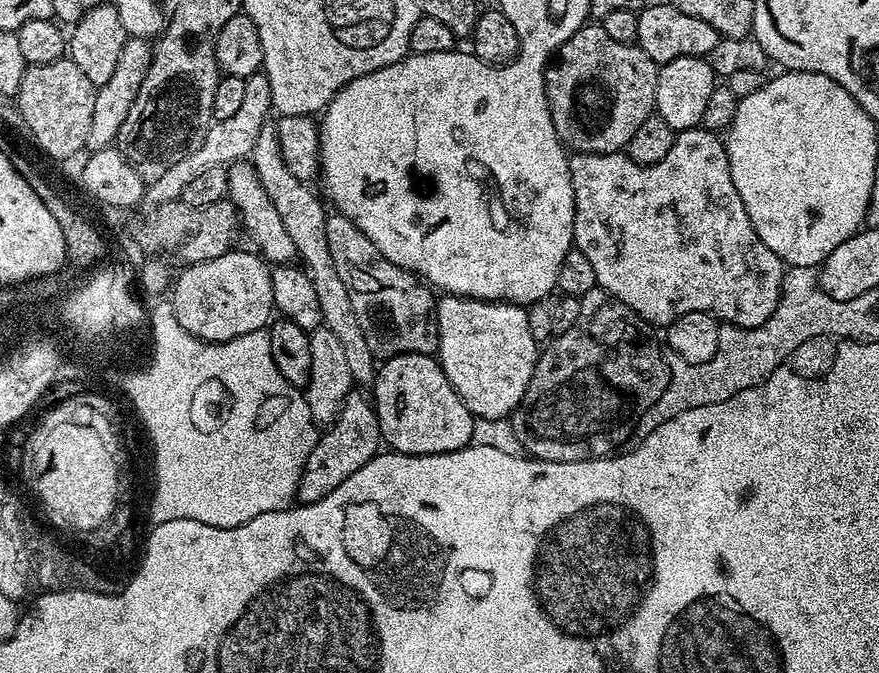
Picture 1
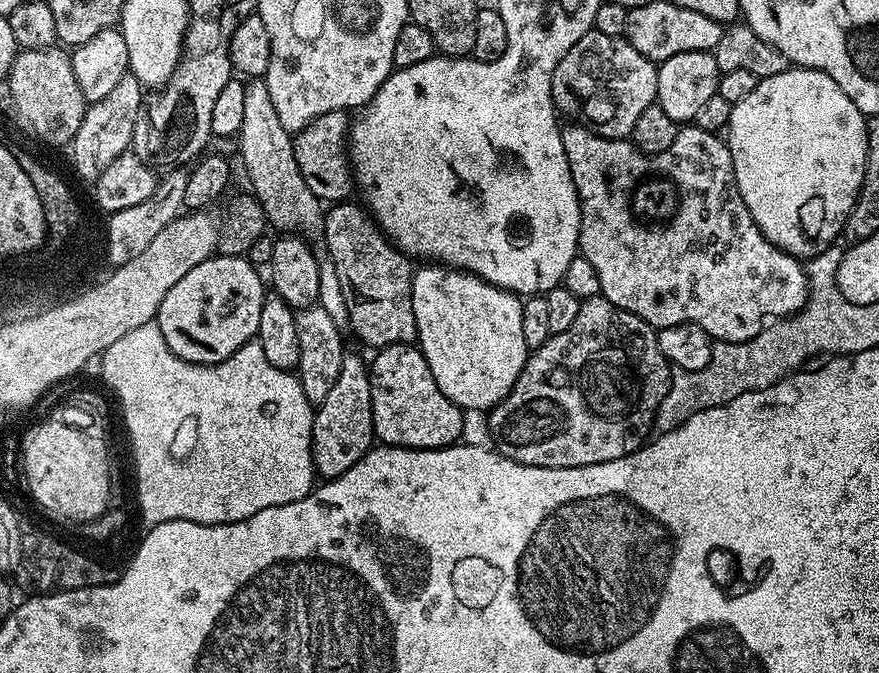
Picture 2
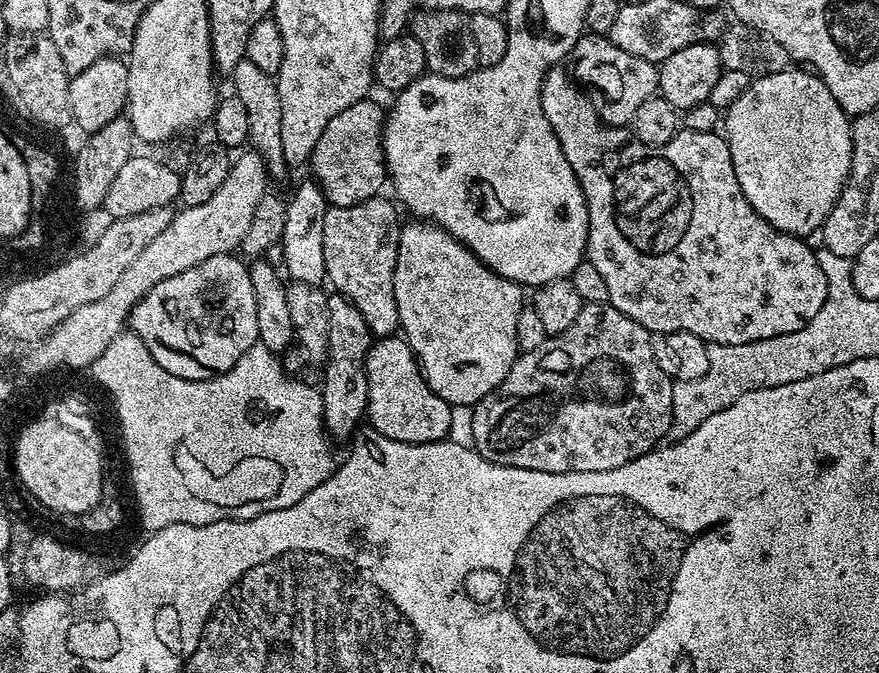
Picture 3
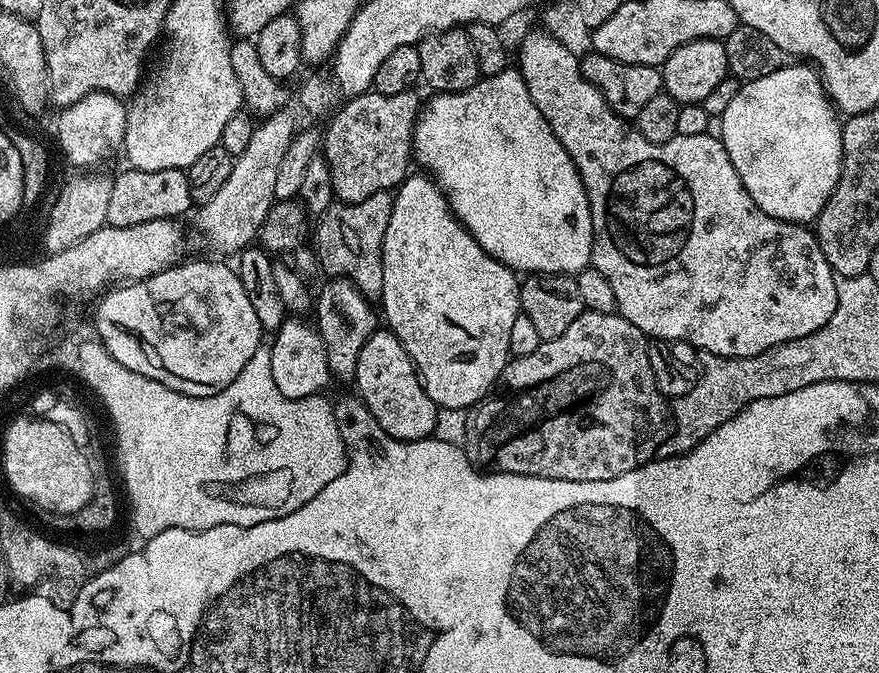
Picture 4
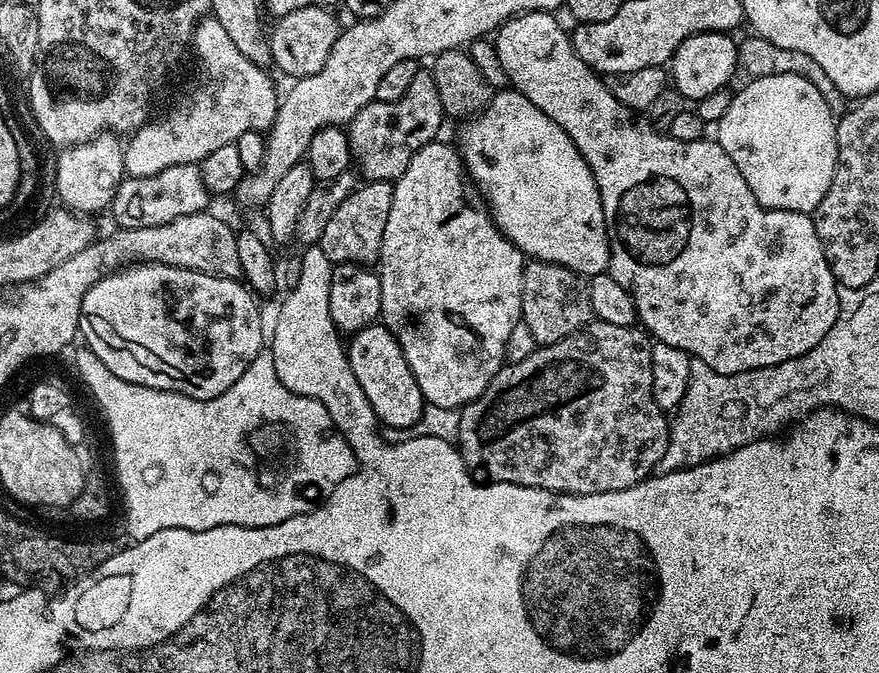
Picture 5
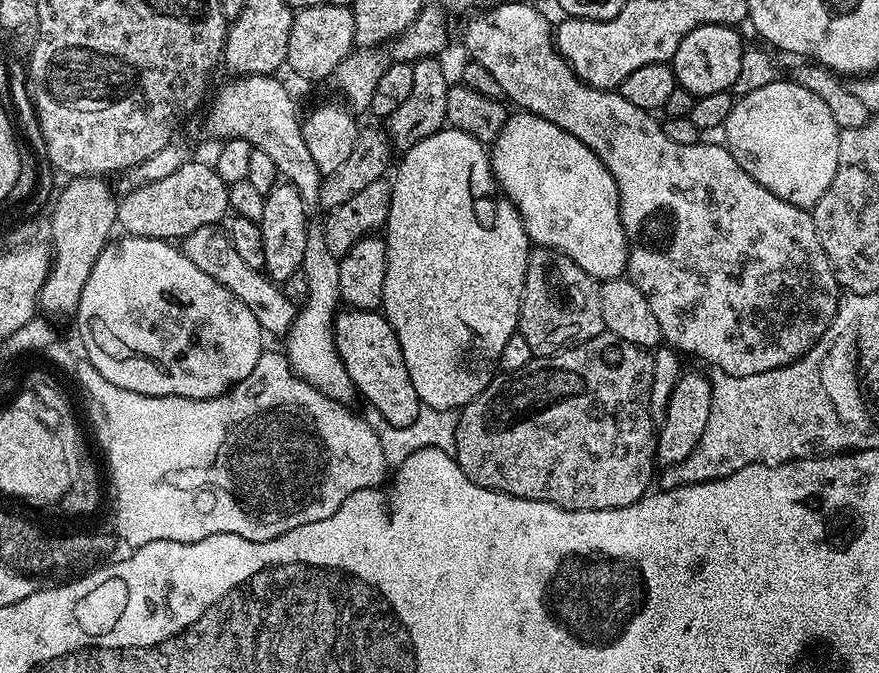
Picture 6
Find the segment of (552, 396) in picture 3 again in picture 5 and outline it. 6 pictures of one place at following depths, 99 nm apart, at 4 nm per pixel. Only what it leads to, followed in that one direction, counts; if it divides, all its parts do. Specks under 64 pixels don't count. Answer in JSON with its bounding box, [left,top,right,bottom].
[456,318,670,496]

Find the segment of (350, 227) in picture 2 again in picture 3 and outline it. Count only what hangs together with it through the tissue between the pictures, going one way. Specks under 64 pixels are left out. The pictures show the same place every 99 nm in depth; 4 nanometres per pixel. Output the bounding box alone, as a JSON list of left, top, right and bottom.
[322,196,402,338]

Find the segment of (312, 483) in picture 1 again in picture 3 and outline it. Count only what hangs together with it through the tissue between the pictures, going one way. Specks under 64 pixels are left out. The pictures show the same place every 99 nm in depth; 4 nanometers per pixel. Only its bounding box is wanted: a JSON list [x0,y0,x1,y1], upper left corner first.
[319,294,374,441]

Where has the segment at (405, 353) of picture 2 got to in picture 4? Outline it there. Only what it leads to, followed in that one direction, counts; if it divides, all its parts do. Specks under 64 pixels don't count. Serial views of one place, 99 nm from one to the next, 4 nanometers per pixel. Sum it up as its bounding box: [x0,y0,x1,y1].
[354,330,437,440]

